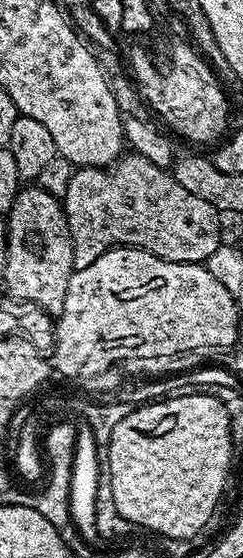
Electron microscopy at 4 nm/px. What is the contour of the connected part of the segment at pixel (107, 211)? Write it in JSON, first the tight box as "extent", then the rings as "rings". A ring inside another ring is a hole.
{"extent":[64,153,224,271],"rings":[[[126,153],[123,154],[117,163],[109,167],[79,167],[73,173],[75,175],[71,177],[70,184],[66,187],[66,195],[64,194],[64,206],[66,209],[66,220],[70,226],[72,261],[76,271],[88,269],[88,265],[92,265],[92,261],[96,261],[96,257],[100,257],[114,247],[138,247],[142,251],[150,251],[164,261],[205,264],[206,259],[212,257],[212,253],[216,253],[216,249],[221,247],[224,242],[222,231],[218,228],[219,212],[215,211],[212,205],[208,205],[208,201],[204,201],[204,197],[200,197],[196,193],[188,193],[188,189],[184,189],[184,185],[180,185],[180,181],[176,181],[173,174],[167,168],[152,165],[152,161],[148,161],[143,155]]]}

